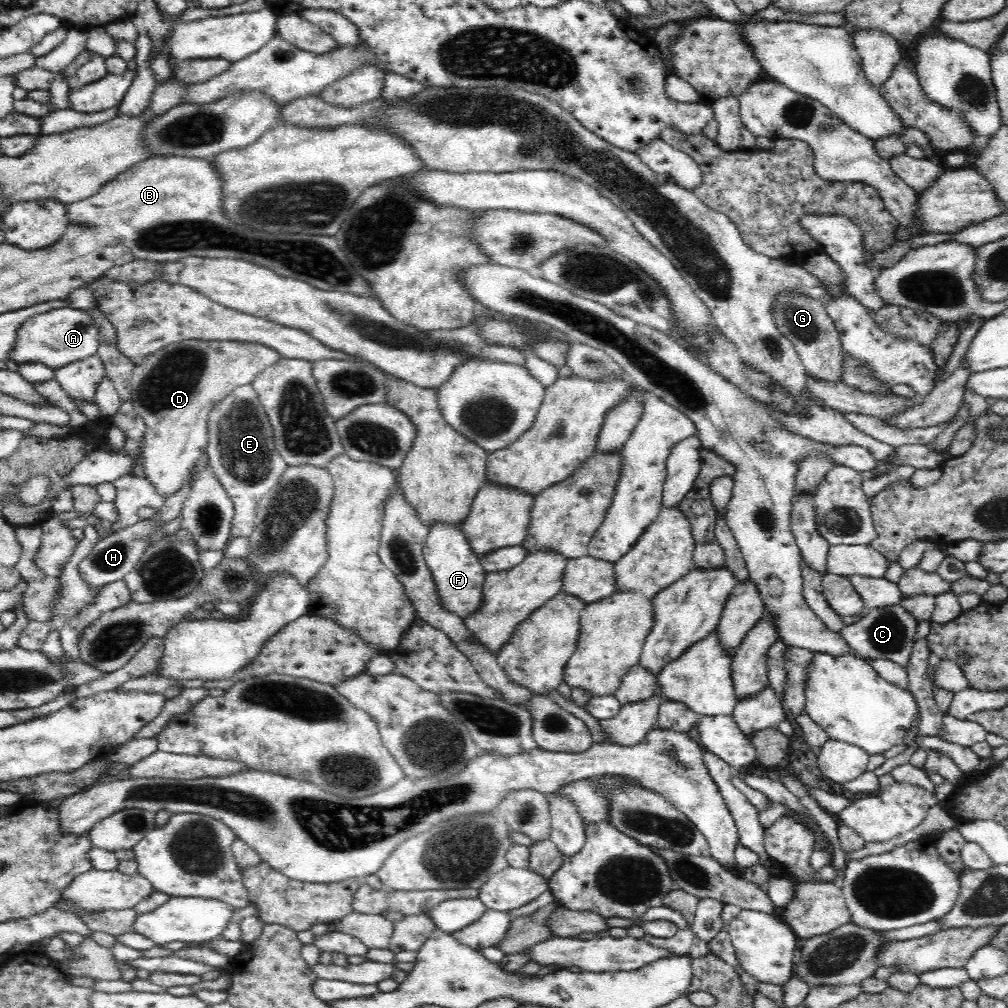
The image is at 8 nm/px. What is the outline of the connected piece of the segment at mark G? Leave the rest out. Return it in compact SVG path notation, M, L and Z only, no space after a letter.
M780 292L772 302L772 315L778 331L786 336L796 348L807 377L838 384L843 381L843 345L832 317L821 299L803 294Z

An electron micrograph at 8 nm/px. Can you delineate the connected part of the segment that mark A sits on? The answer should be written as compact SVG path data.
M62 307L36 314L36 316L28 318L18 332L16 345L8 358L18 365L24 364L24 362L38 362L53 370L58 370L62 366L100 352L98 326L95 326L92 315L85 310Z

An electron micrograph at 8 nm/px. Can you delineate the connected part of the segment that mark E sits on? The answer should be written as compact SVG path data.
M251 383L239 386L231 394L228 394L227 398L224 398L212 408L207 428L209 439L206 453L210 465L212 465L216 477L220 479L220 484L225 488L235 506L231 522L231 537L249 537L254 532L256 506L258 506L260 498L279 484L282 474L288 470L289 465L276 449L272 423L267 420L264 406L260 403L259 395Z

